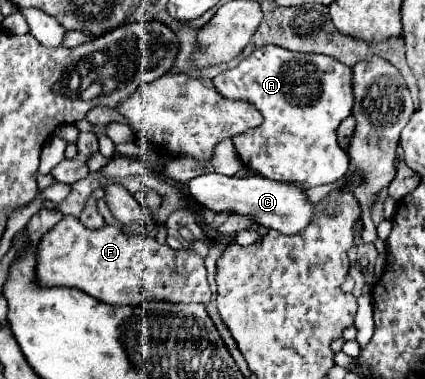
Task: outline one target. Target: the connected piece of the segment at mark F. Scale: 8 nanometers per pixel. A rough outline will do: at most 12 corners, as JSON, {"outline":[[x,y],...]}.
{"outline":[[66,215],[36,283],[110,305],[212,299],[204,261]]}

